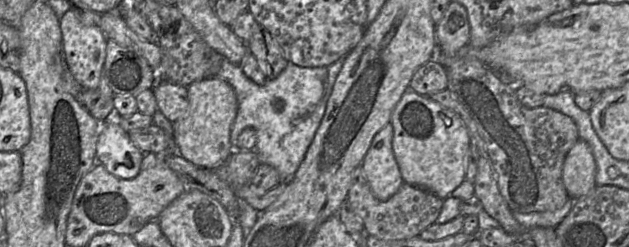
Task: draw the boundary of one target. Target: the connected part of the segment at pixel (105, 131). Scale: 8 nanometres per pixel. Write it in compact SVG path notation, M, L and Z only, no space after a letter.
M111 118L101 124L96 158L109 173L121 179L135 178L145 154L132 143L128 132L116 119Z

